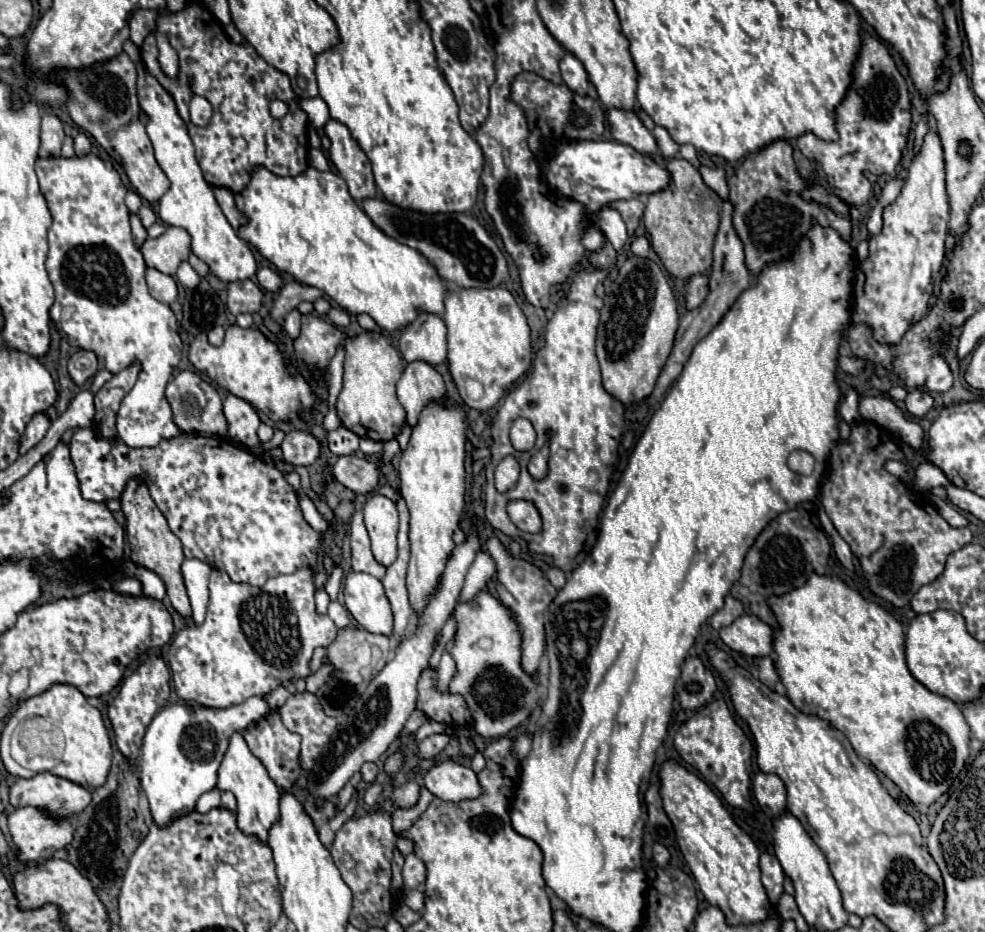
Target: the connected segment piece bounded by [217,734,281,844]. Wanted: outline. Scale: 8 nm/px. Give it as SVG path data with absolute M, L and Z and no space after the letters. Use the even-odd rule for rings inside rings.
M233 734L233 738L229 740L229 750L225 752L225 758L219 768L217 788L229 790L235 794L239 830L249 836L255 836L257 840L267 844L267 830L271 830L271 826L275 822L279 822L279 794L281 794L281 790L269 778L265 766L249 752L241 734Z

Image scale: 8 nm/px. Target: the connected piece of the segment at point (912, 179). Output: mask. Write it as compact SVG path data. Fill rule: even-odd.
M927 134L921 154L911 162L899 198L883 212L883 230L869 236L869 258L859 266L855 280L851 324L865 324L879 344L895 346L915 322L927 316L929 298L945 258L947 222L943 148L937 134Z

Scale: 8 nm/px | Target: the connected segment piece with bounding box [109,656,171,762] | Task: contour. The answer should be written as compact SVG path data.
M149 656L145 662L139 664L139 668L129 678L121 682L113 702L109 704L109 720L113 726L115 742L121 754L127 758L127 762L133 762L133 758L139 758L141 740L149 722L157 714L157 710L167 704L169 694L171 694L169 680L171 680L171 670L167 662L161 656Z

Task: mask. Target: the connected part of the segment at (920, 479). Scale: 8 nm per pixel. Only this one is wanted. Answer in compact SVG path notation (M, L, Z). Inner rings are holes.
M925 462L915 470L915 486L923 490L931 490L935 486L949 486L949 480L943 474L943 470L933 466L931 462Z

